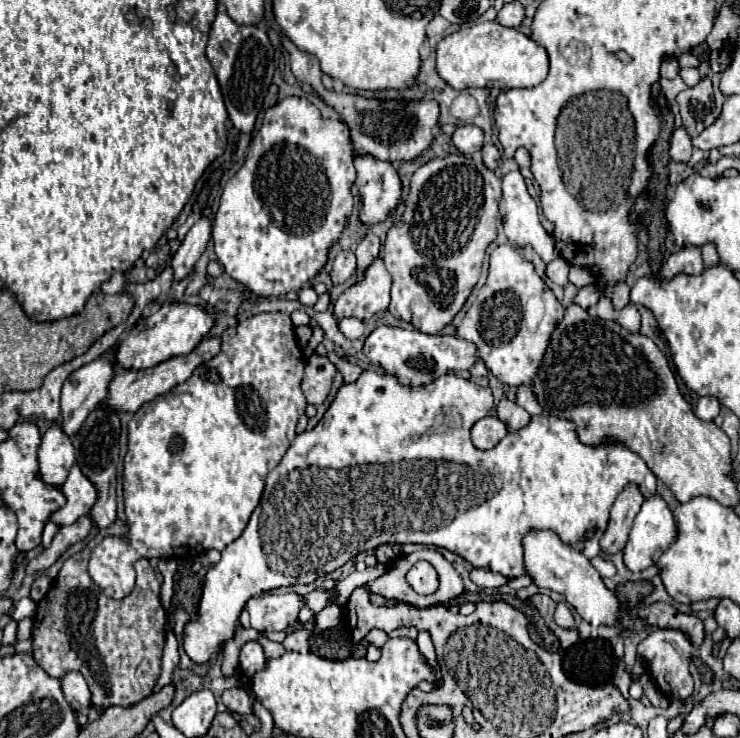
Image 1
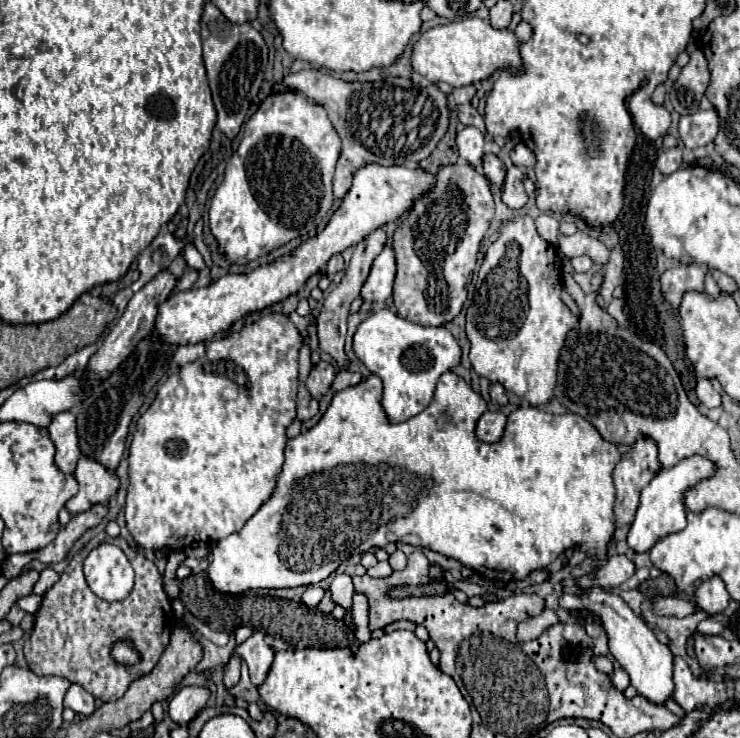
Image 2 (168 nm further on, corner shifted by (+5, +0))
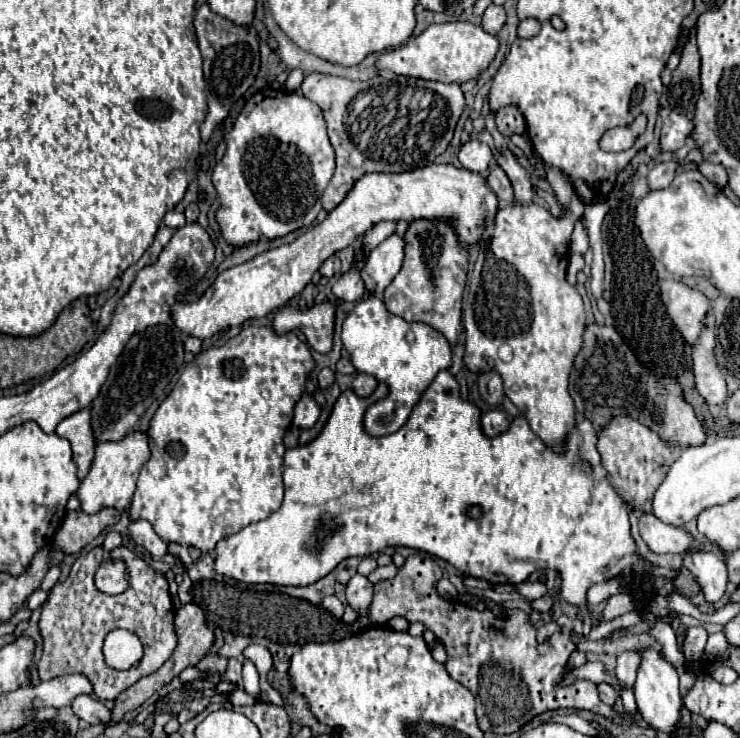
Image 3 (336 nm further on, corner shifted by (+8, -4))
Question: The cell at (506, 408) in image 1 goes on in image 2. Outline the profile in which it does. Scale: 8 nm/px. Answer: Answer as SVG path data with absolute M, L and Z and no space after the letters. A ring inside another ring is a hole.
M490 384L490 400L492 402L498 402L500 406L504 406L504 404L508 404L508 396L506 396L506 390L504 390L504 386L502 384Z

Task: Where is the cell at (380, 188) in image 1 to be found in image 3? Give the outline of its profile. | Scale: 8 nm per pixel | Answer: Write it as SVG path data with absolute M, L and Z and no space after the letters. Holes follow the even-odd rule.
M427 164L401 174L365 174L353 184L345 200L333 208L321 224L301 234L295 242L267 250L241 266L221 272L197 302L175 302L171 314L173 324L187 336L205 340L221 330L241 326L251 318L267 316L269 312L283 308L293 296L301 294L311 282L313 274L331 254L351 246L377 222L449 218L457 228L461 244L471 246L479 242L489 218L495 218L495 212L497 196L487 186L485 178L465 168L455 168L451 164Z

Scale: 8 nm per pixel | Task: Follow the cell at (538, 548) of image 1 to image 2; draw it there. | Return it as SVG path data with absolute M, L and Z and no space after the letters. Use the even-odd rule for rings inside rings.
M594 586L590 590L584 590L582 594L564 593L558 604L560 604L560 608L566 608L566 610L590 610L604 622L608 642L610 642L610 652L620 662L620 666L628 672L630 684L636 688L638 696L644 696L646 700L650 700L654 704L664 704L666 700L672 698L674 654L670 652L670 648L666 644L662 644L656 638L656 634L646 626L646 622L628 608L628 604L620 596L614 596L608 590Z

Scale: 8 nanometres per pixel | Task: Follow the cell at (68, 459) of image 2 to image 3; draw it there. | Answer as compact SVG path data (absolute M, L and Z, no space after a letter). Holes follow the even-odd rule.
M79 410L79 412L67 416L65 420L59 422L55 432L57 432L57 436L69 440L71 450L73 450L73 462L77 464L77 470L79 470L77 476L79 476L79 480L83 480L85 474L89 472L89 466L93 460L93 450L95 450L89 410Z

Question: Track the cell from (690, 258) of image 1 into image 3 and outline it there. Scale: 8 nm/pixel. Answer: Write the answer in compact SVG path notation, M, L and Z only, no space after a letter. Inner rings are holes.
M673 278L661 282L661 300L675 328L689 344L695 344L701 332L701 320L709 310L709 298L703 292Z

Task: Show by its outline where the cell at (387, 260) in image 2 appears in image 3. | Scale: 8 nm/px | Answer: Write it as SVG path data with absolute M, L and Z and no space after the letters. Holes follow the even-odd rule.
M391 234L385 242L373 248L361 268L361 278L365 282L365 290L371 296L381 298L383 290L393 282L403 262L403 238Z

